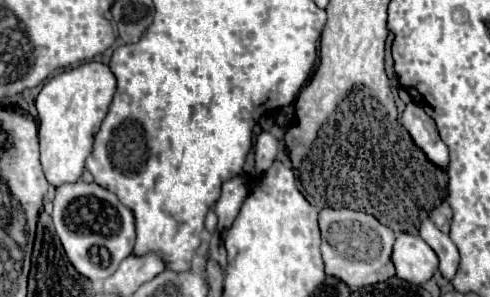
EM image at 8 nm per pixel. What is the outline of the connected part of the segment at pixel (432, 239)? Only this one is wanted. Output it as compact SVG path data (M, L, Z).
M423 220L419 236L437 254L437 258L439 258L439 272L443 274L443 278L451 280L455 276L457 268L459 268L459 250L455 248L453 240L447 234L439 232L431 220Z

